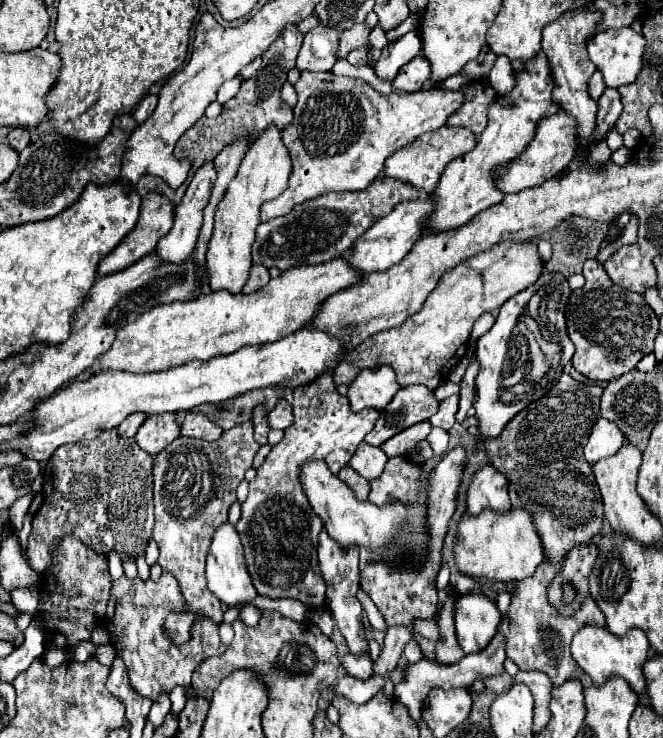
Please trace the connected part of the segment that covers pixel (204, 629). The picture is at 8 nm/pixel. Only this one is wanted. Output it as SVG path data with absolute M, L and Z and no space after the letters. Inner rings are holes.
M166 571L158 581L142 581L140 577L120 577L118 581L112 581L104 627L110 633L110 643L116 649L116 657L126 663L130 687L146 699L158 701L160 693L170 693L176 685L190 687L190 677L198 663L226 651L226 645L218 635L218 625L210 619L198 619L192 627L190 641L184 645L174 645L164 635L162 623L170 611L180 611L182 607L184 605L178 581Z

